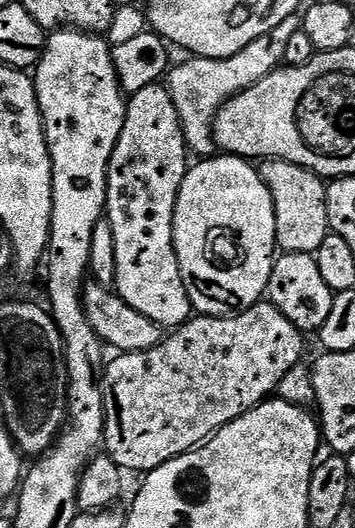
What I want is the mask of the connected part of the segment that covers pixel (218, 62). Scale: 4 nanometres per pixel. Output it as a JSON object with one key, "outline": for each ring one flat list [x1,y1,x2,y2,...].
{"outline":[[299,16,282,19,282,23,274,27,274,31,254,39,250,47,242,47,242,51,238,51,236,57,226,59,192,57,184,59,188,61,182,62,177,69,175,66,167,74,166,88,170,99,174,99,174,107,178,111,178,119,189,154,200,159,207,159,217,152,216,140,212,137,212,124,218,111,228,102,229,97,238,95,243,89,250,88,266,75,281,68,286,55,286,42,294,35,294,31,300,28,302,28,302,21]]}

